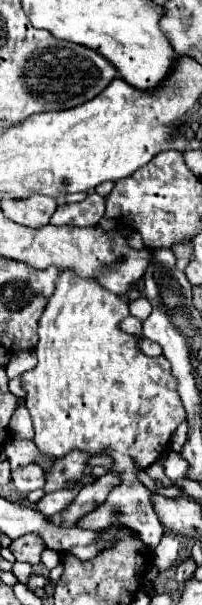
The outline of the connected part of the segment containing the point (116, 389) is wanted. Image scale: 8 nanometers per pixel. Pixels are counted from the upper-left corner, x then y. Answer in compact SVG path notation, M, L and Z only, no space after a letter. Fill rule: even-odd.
M63 270L59 274L55 292L49 298L47 308L39 320L39 344L35 348L39 364L37 368L25 372L21 380L27 390L25 406L31 412L35 428L33 442L43 454L57 460L67 456L71 450L83 450L89 456L107 452L107 456L113 460L111 472L117 472L121 476L121 482L109 492L105 502L81 518L76 526L93 530L106 529L113 524L127 526L135 530L139 538L143 536L143 542L153 554L157 544L161 542L165 528L155 514L151 492L139 482L139 478L135 478L133 472L151 466L169 450L171 434L185 420L185 410L167 358L145 356L137 348L137 338L119 330L119 322L127 316L129 300L105 290L93 278L77 278L71 270Z

